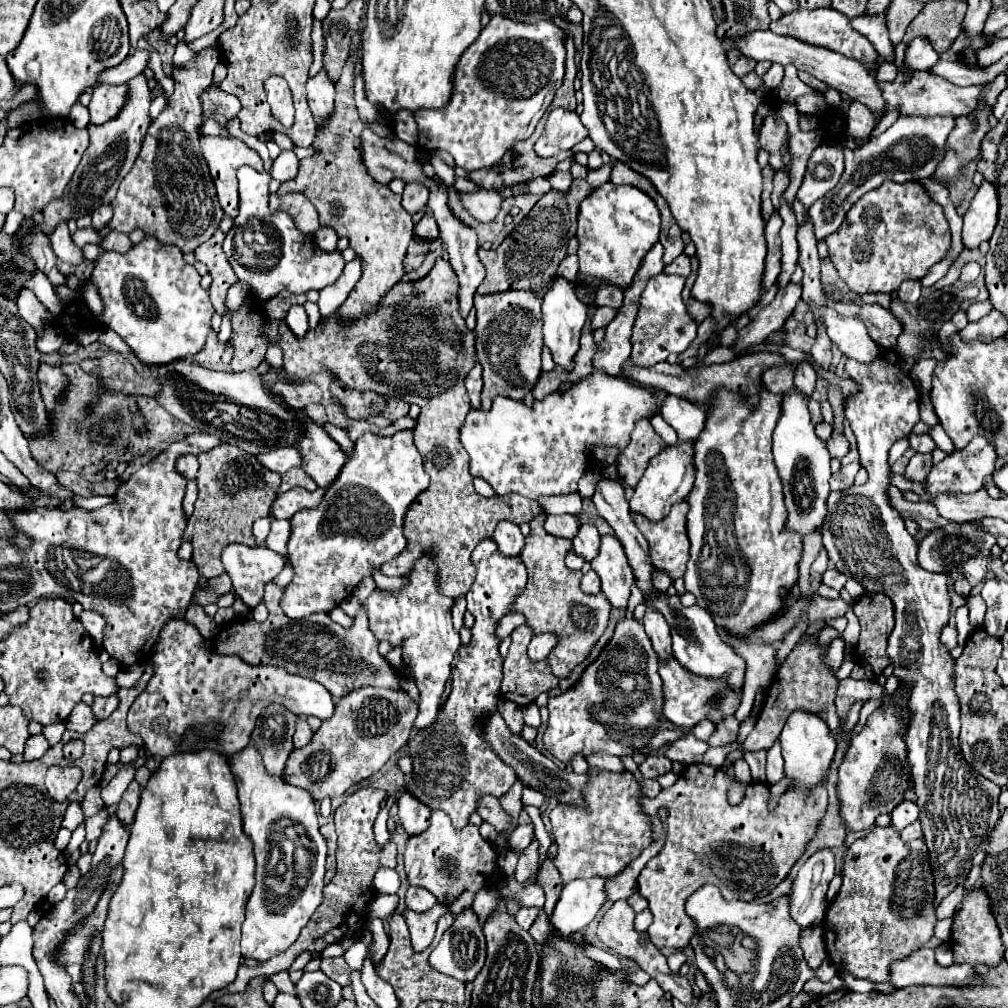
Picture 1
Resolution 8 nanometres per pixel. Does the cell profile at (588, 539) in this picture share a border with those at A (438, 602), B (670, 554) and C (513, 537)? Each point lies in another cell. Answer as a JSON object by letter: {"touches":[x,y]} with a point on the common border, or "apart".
{"A":"apart","B":"apart","C":"apart"}

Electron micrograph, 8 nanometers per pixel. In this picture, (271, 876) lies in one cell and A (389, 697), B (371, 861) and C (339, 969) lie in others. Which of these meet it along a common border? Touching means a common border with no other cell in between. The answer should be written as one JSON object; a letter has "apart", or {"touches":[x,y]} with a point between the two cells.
{"A":{"touches":[298,787]},"B":{"touches":[300,930]},"C":"apart"}

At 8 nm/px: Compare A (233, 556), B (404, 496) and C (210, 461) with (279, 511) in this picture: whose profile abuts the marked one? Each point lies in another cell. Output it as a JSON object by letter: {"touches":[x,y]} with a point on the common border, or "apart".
{"A":"apart","B":{"touches":[309,507]},"C":{"touches":[271,504]}}

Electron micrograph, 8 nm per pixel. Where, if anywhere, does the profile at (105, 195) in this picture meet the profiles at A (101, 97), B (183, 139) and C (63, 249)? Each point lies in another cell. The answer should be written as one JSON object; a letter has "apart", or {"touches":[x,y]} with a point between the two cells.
{"A":{"touches":[118,114]},"B":{"touches":[132,164]},"C":{"touches":[57,227]}}

